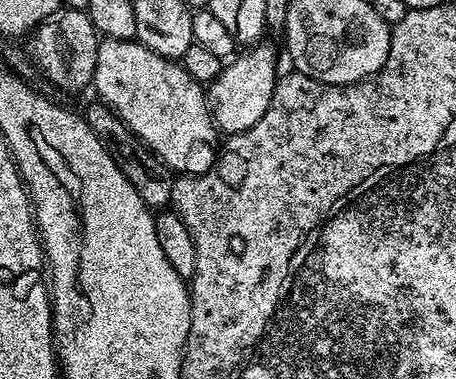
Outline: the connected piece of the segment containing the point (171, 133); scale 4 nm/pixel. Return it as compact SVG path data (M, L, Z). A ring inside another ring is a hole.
M107 37L98 40L95 75L92 88L97 89L100 104L113 110L123 123L158 157L167 168L177 175L196 175L206 173L215 165L219 152L219 130L213 124L209 113L209 103L202 82L197 81L186 71L185 66L176 60L160 57L140 41L124 41Z

